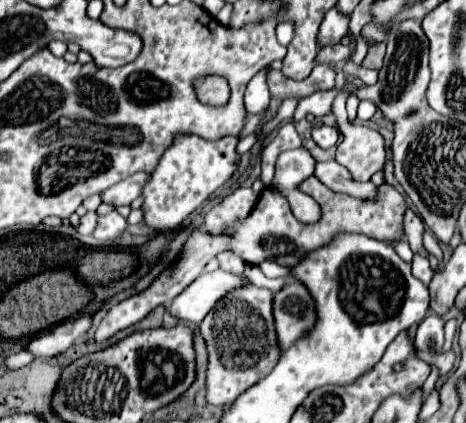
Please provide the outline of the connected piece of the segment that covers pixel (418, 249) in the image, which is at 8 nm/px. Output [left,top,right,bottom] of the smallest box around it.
[404,209,428,257]

